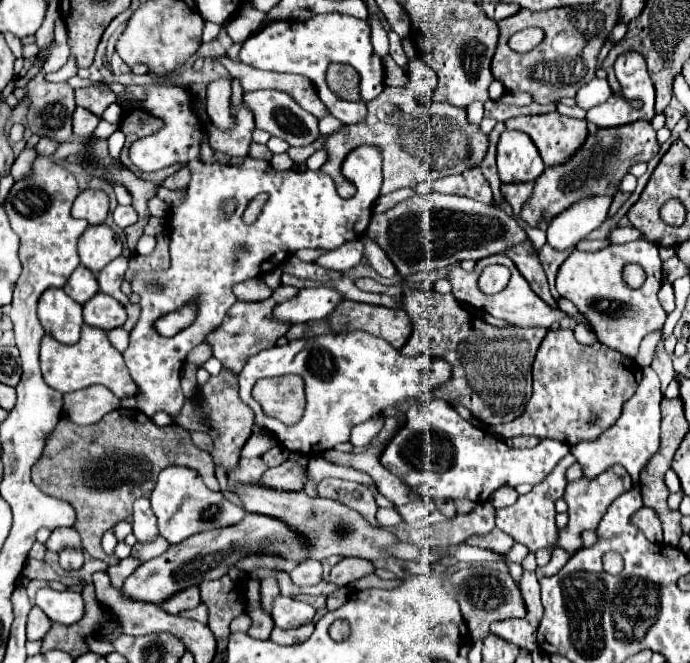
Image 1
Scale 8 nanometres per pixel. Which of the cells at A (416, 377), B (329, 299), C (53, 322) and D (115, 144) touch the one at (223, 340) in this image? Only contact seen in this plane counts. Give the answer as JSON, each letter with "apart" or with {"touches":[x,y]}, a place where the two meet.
{"A":{"touches":[255,354]},"B":{"touches":[280,304]},"C":"apart","D":"apart"}

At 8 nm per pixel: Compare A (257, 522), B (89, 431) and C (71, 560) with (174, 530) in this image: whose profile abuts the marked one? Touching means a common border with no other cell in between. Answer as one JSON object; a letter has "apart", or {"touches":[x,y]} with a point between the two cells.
{"A":{"touches":[208,530]},"B":{"touches":[189,468]},"C":"apart"}

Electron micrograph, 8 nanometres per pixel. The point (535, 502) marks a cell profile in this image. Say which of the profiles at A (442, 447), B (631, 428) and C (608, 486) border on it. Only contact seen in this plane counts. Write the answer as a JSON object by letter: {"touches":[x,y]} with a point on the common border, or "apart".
{"A":{"touches":[551,469]},"B":{"touches":[573,456]},"C":{"touches":[556,536]}}

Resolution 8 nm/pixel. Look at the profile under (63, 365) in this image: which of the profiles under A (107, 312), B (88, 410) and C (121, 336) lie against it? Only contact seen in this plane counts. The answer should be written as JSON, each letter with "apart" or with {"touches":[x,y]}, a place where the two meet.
{"A":{"touches":[96,326]},"B":{"touches":[95,384]},"C":{"touches":[112,344]}}

